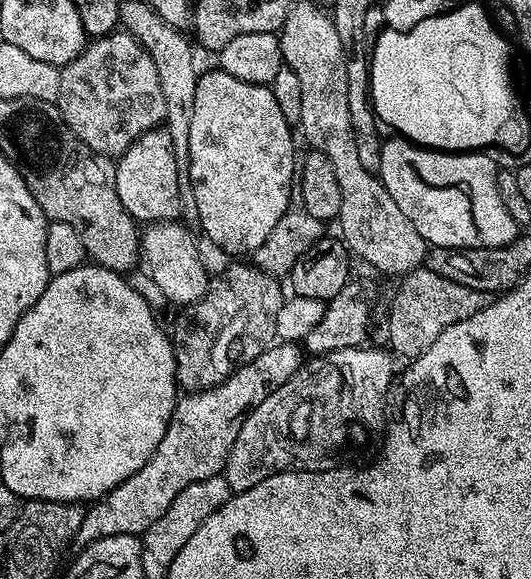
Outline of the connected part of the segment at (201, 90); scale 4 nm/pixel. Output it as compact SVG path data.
M213 68L199 77L196 84L196 100L193 105L192 124L189 129L189 147L191 148L191 184L194 189L196 207L199 213L198 226L201 233L216 242L224 252L231 256L250 256L253 255L264 240L268 240L268 235L272 228L276 228L276 220L280 220L291 209L290 194L292 198L292 187L296 182L296 158L294 162L294 134L292 124L284 120L284 115L280 112L280 104L276 104L276 96L270 86L261 86L260 84L248 84L244 80L236 80L228 72L221 68Z

